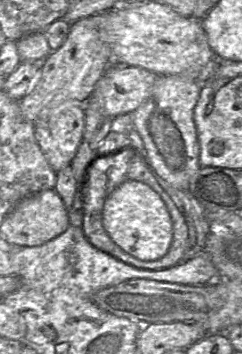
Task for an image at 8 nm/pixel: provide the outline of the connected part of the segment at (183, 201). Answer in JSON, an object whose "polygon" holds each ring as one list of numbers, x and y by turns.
{"polygon":[[156,175,156,180,157,180,157,182,162,186,162,188,166,191,166,193,169,195,169,197,172,199,172,201,174,202,174,204,176,205,176,207,178,208,178,210,183,214,183,216,184,216,184,218,185,218,185,221,186,221,186,224,187,224,187,227,188,227,187,248,186,248,186,251,185,251,185,253,184,253,184,256,183,256,182,261,179,262,179,263,177,263,177,264,175,264,175,265,173,265,173,266,166,267,166,268,159,268,159,269,158,269,158,270,164,270,164,269,168,269,168,268,172,268,172,267,174,267,174,266,177,266,177,265,179,265,179,264,181,264,181,263,184,263,184,262,186,262,186,261,188,261,188,260,190,260,190,259,192,259,192,258,194,258,194,257,196,257,196,256,198,256,198,255,200,255,200,254,205,253,205,252,204,252,204,251,205,251,205,246,206,246,206,243,207,243,208,236,209,236,209,234,210,234,210,222,209,222,209,220,207,219,207,214,205,214,205,209,204,209,203,206,198,202,198,200,191,194,191,192,190,192,189,190,188,190,188,191,184,191,184,190,176,189,176,188,172,187,170,184,168,184,166,181,164,181,163,179,161,179,161,178,160,178,159,176,157,176,157,175]]}

